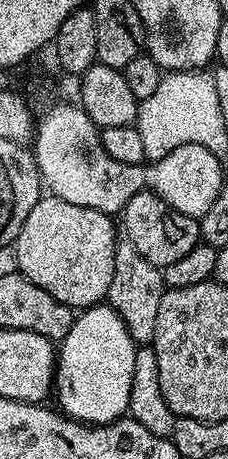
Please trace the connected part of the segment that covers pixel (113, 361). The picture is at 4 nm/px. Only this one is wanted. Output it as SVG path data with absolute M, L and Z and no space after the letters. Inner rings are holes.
M109 304L86 307L60 342L57 362L71 358L71 366L75 366L75 358L83 358L83 370L91 370L91 390L95 390L95 394L91 394L91 402L79 402L79 394L67 398L67 390L63 390L62 402L67 402L67 406L62 406L60 411L66 414L75 410L75 415L79 414L78 422L86 422L88 418L107 418L114 422L122 417L128 411L136 349L137 344L129 336L124 321ZM91 406L95 406L95 410L91 410Z

